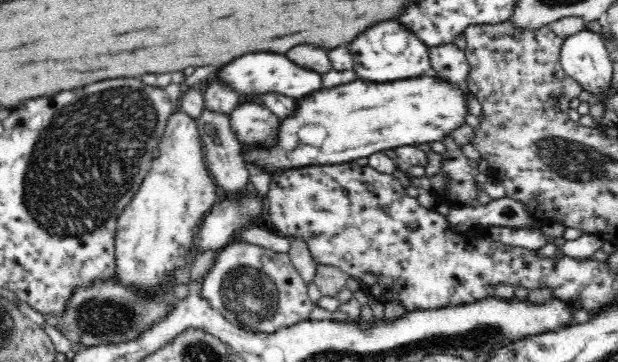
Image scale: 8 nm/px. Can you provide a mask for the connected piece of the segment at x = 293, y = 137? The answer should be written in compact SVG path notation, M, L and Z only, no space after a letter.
M432 73L384 83L368 83L366 80L356 79L346 85L321 89L297 100L295 112L280 122L277 142L273 146L266 148L262 145L243 145L243 157L245 162L264 168L272 176L312 165L351 163L386 149L442 141L448 134L451 135L453 129L465 123L464 116L468 114L467 101L463 94L465 91L466 88L432 76Z

